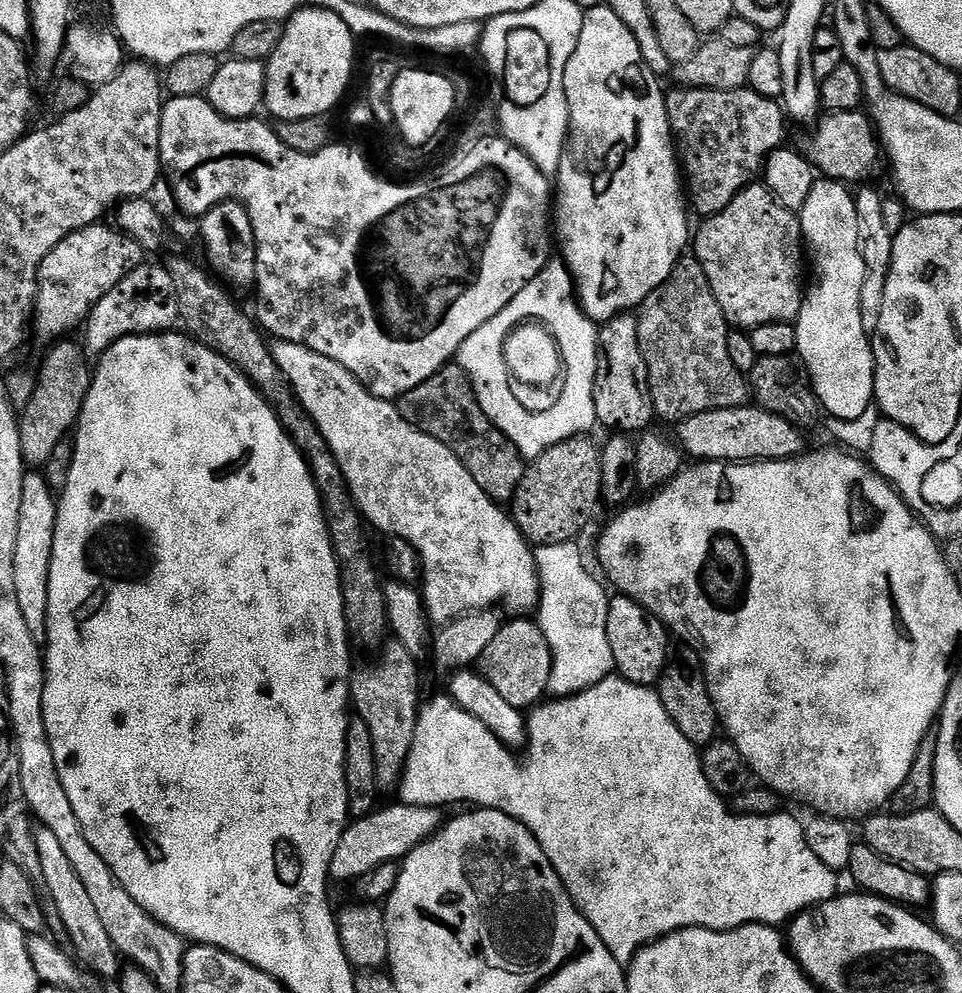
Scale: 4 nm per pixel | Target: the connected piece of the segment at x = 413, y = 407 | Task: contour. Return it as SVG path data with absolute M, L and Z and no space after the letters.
M459 363L445 364L430 378L426 378L426 382L414 386L414 390L399 397L398 407L406 422L410 422L418 431L424 432L430 438L442 442L442 446L446 446L446 450L450 450L450 454L454 454L454 458L458 458L458 462L462 462L462 466L470 470L470 478L474 478L474 482L482 486L482 490L490 499L497 502L510 502L514 498L524 477L526 457L520 453L518 446L514 446L514 442L510 442L510 438L506 438L506 434L502 434L502 430L498 430L495 422L482 410L476 392L472 389L470 378Z

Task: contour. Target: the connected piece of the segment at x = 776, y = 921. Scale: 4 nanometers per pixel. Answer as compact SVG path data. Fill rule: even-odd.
M611 674L604 681L598 682L597 685L590 686L574 696L565 696L563 698L552 698L547 702L541 703L539 706L531 709L530 715L526 720L526 751L523 753L524 761L521 762L519 755L514 754L513 749L505 748L502 742L498 742L498 738L494 738L494 734L490 734L490 730L482 722L478 722L478 718L474 718L474 714L470 714L466 710L462 710L453 702L452 697L447 694L436 696L432 701L425 703L420 709L420 717L416 719L416 729L414 730L414 742L410 746L410 758L406 758L406 766L404 772L400 775L400 783L398 785L399 803L409 804L410 806L426 806L427 808L443 809L444 804L464 804L460 806L475 806L476 808L489 808L490 810L498 810L502 814L506 814L510 818L514 818L522 826L526 826L526 830L530 830L530 834L534 834L534 838L538 842L538 846L542 846L542 850L546 854L546 858L550 858L550 862L554 866L554 870L558 874L558 878L562 882L562 886L570 894L570 898L574 902L574 906L586 918L586 922L590 922L590 926L594 926L594 930L598 930L598 938L602 938L602 942L606 942L606 950L610 950L610 954L614 954L614 958L625 966L632 963L632 959L641 952L646 945L654 943L662 936L669 936L671 932L678 930L686 930L687 928L705 928L706 930L714 930L715 932L729 932L735 928L741 928L747 924L771 924L773 926L784 926L791 921L792 917L800 915L808 908L814 908L818 904L825 904L828 900L832 900L838 895L836 888L836 880L838 873L830 866L826 866L826 862L822 862L818 858L818 854L814 854L814 850L810 850L810 846L806 842L806 834L804 833L804 824L796 821L794 817L787 816L784 810L776 813L775 816L738 816L731 811L726 803L725 797L720 796L712 789L710 782L706 782L706 774L702 770L702 762L700 761L701 753L695 744L691 744L686 738L686 734L682 734L682 730L678 730L678 726L674 726L674 722L670 722L670 714L666 714L666 706L662 706L659 691L655 687L635 684L629 680L625 680L619 674Z

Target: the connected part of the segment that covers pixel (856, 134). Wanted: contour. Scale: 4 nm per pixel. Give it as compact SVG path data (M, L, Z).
M860 110L829 112L819 117L819 124L820 133L817 134L816 141L806 148L806 155L821 177L838 180L845 186L860 186L875 181L872 179L883 172L885 175L886 156L871 115Z

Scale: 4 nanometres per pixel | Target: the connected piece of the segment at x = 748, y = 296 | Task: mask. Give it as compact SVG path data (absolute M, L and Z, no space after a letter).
M757 182L741 190L726 210L707 217L701 224L704 225L694 232L694 258L706 270L710 290L718 298L718 306L722 306L729 325L751 330L770 322L791 324L799 318L806 291L806 245L797 213L782 206L770 189Z

